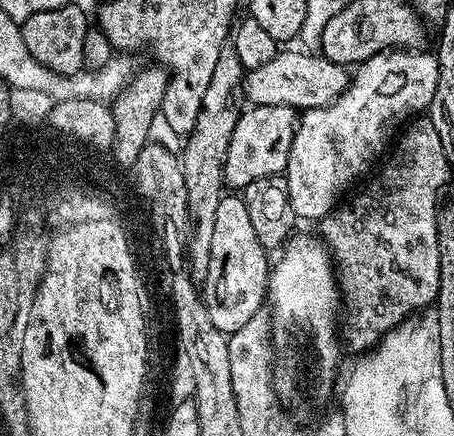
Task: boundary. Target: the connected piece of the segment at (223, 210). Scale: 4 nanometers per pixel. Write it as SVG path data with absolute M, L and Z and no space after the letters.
M227 193L220 200L216 208L216 224L213 228L211 259L208 265L207 278L204 283L204 299L212 323L224 335L232 335L240 332L252 316L256 316L264 306L268 298L268 287L270 285L271 263L268 261L268 251L262 247L260 240L256 240L256 231L252 229L252 220L248 217L248 208L244 200L237 193Z

